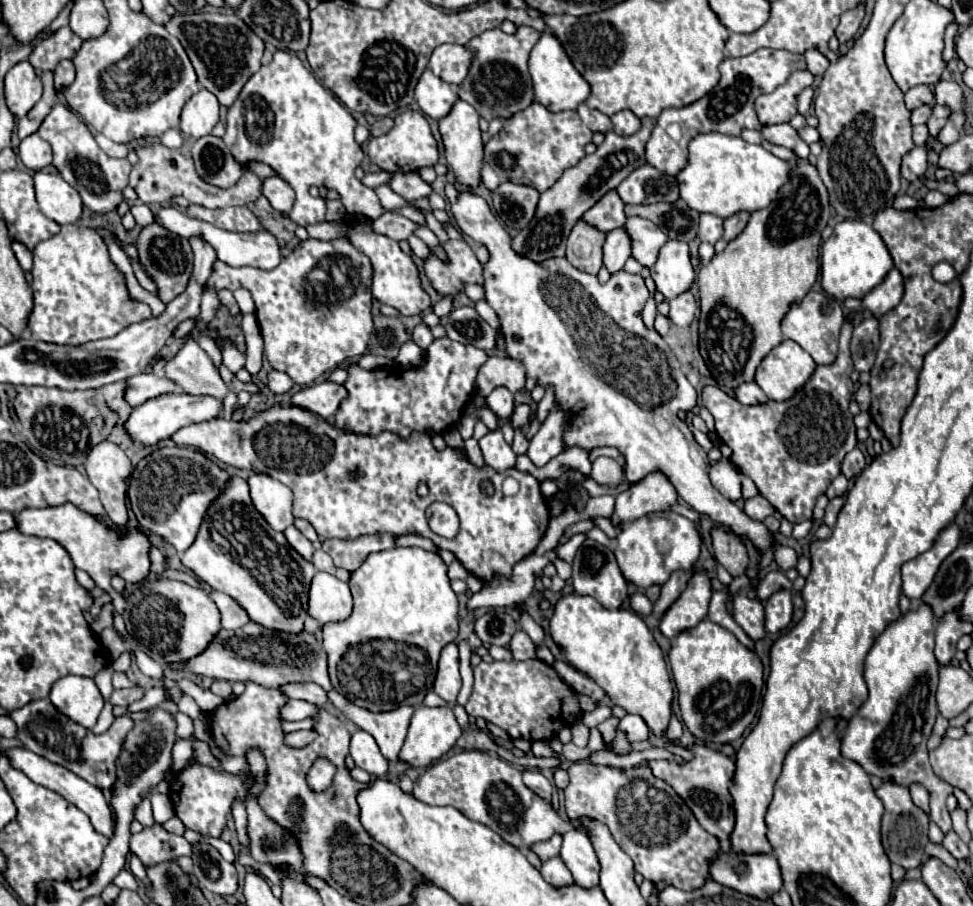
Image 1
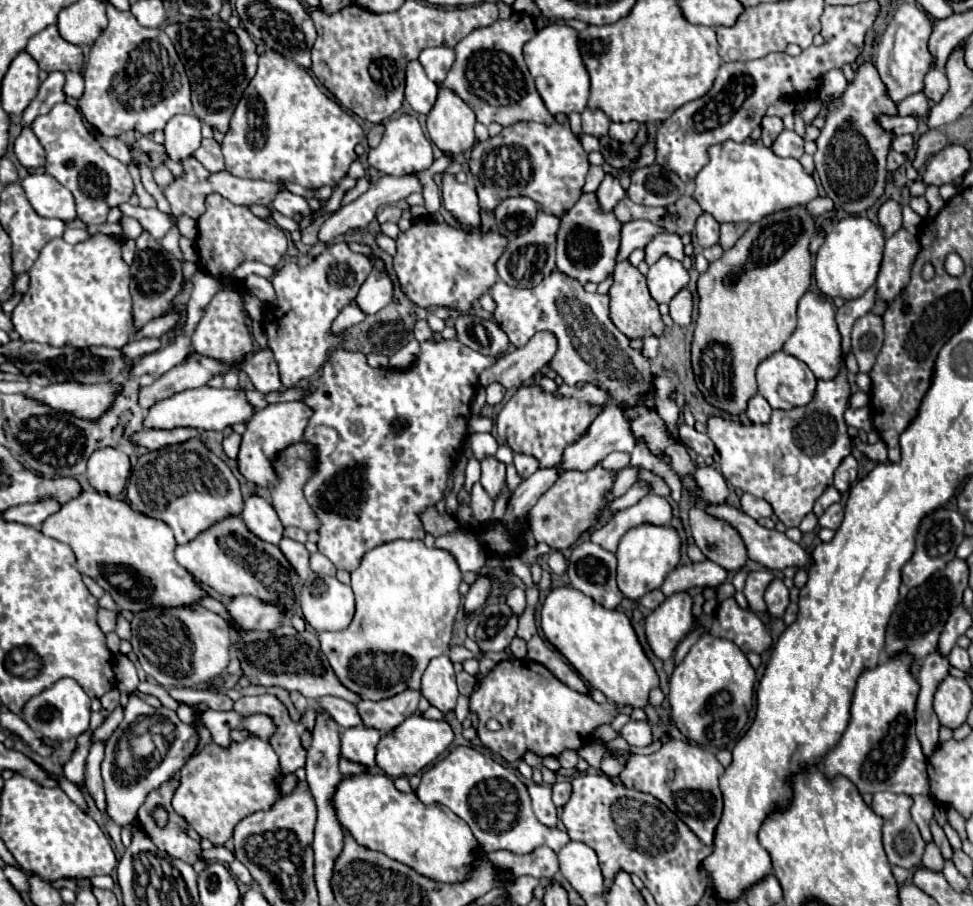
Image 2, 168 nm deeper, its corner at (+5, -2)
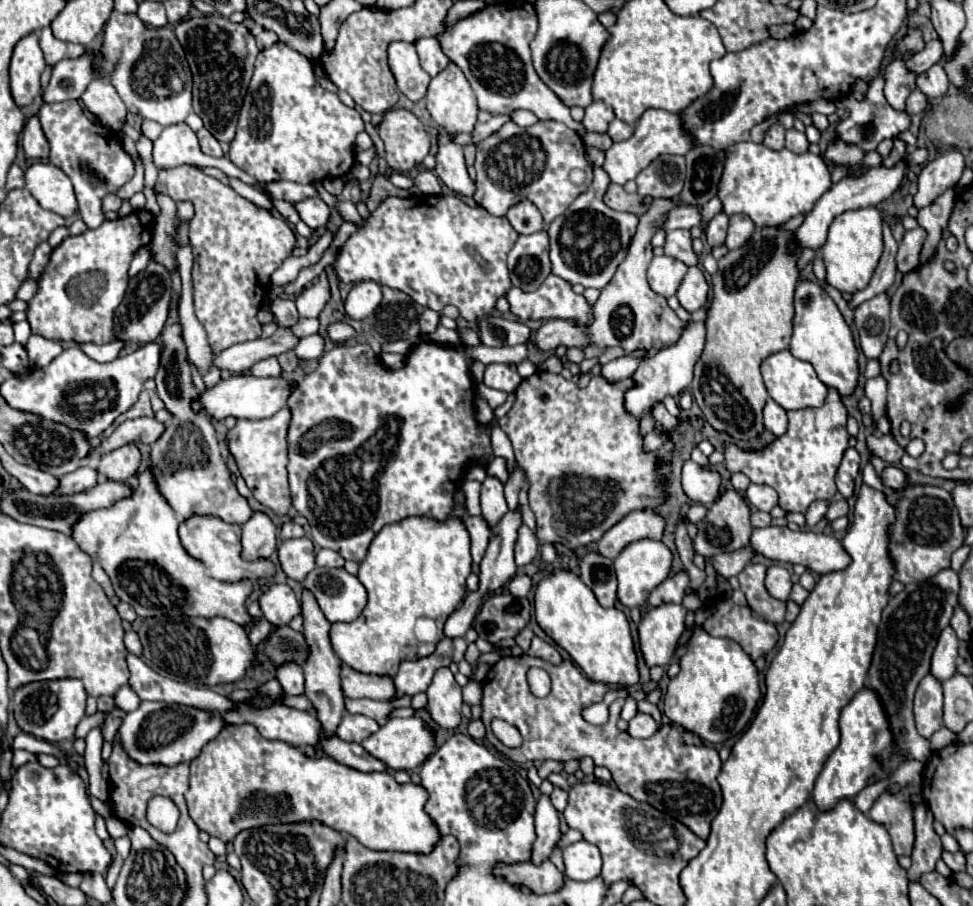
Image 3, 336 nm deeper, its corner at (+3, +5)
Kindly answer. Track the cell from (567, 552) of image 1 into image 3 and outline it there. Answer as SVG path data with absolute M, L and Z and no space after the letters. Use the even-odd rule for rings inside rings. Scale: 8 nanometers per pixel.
M652 509L644 511L632 511L626 515L618 525L614 525L610 531L604 533L604 537L598 541L598 553L602 557L616 559L616 555L630 543L640 539L660 539L664 531L664 519L656 515Z

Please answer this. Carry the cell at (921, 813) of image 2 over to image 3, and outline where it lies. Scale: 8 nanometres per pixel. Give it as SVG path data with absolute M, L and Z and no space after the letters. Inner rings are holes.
M922 801L914 809L914 831L916 831L916 841L912 849L912 867L908 869L908 879L918 881L922 873L930 873L936 867L936 861L942 857L942 843L940 837L932 829L932 813Z

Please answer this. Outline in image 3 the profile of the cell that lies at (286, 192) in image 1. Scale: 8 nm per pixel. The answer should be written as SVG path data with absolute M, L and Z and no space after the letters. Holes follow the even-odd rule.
M304 199L300 203L294 205L302 217L302 221L310 227L310 229L320 229L320 227L328 227L330 221L330 207L322 201L322 199Z

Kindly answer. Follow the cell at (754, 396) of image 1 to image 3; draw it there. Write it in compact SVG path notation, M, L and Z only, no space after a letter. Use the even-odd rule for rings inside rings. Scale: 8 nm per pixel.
M768 399L766 407L764 407L764 425L774 437L782 437L782 433L786 433L786 429L788 429L786 411L772 399Z

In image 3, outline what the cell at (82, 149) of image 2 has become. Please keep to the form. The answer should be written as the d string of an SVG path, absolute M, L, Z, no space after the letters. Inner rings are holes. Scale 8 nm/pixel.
M76 99L42 105L38 117L44 135L50 143L50 163L60 167L70 177L82 221L86 223L88 229L100 227L104 221L104 213L100 207L102 197L106 197L108 193L116 193L124 183L128 183L134 177L132 157L124 151L114 131L102 127L100 123L92 123L82 113L82 107Z

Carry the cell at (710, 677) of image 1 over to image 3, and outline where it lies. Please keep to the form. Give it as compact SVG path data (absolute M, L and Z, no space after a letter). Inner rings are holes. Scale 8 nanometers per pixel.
M694 629L680 659L680 673L668 683L664 715L700 739L718 745L738 737L748 727L760 697L758 671L744 649L736 641L718 639L704 629Z

